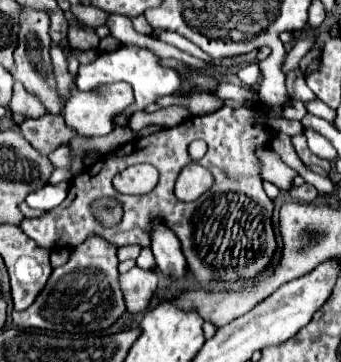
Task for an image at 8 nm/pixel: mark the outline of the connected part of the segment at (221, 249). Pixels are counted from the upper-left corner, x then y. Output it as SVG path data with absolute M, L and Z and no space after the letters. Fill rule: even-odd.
M223 106L213 114L191 116L179 126L161 130L145 138L135 138L133 142L127 142L121 148L101 156L93 166L77 174L71 180L67 198L57 208L45 212L39 218L23 218L19 222L19 228L41 248L51 250L79 246L79 242L85 242L87 238L91 238L91 234L99 234L115 246L149 246L151 220L159 216L181 240L187 266L199 282L255 278L271 262L275 250L275 234L271 226L273 200L261 186L263 180L259 176L259 160L255 156L255 150L265 148L271 140L271 132L265 124L265 118L271 116L279 118L281 114L267 112L261 106ZM193 140L207 142L207 154L197 160L197 164L205 166L215 176L215 182L197 200L181 202L173 194L173 184L181 168L191 162L187 146ZM141 162L153 164L159 170L159 184L149 194L141 196L123 196L113 190L113 176ZM105 196L115 196L123 202L123 220L115 228L103 228L99 222L93 222L91 216L91 202Z

